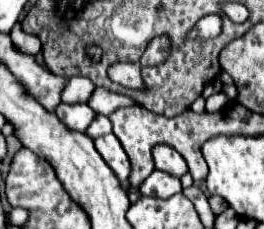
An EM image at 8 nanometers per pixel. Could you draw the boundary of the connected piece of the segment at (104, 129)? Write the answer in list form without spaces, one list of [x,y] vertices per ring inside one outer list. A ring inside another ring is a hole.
[[[103,114],[97,116],[97,120],[93,120],[93,124],[89,126],[89,132],[87,136],[91,138],[99,138],[99,136],[105,136],[105,134],[111,134],[113,132],[113,126],[111,126],[111,120]]]

